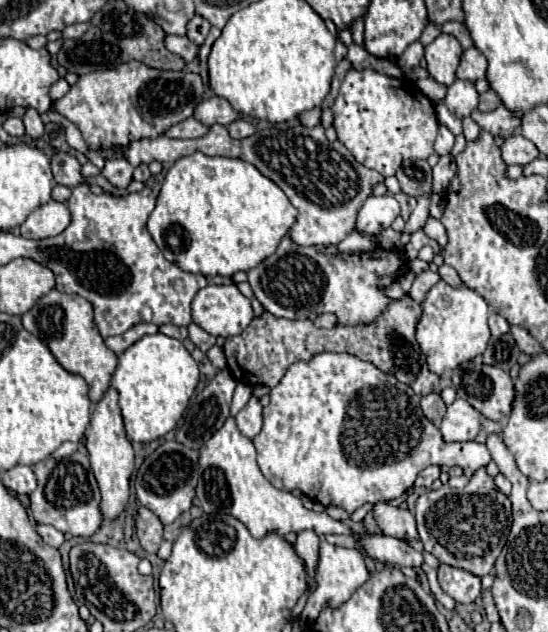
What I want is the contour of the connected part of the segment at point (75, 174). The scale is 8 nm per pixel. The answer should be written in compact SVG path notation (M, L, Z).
M58 152L52 156L52 174L56 184L68 186L68 188L76 188L78 184L86 182L82 176L82 164L78 162L78 158L66 152Z

